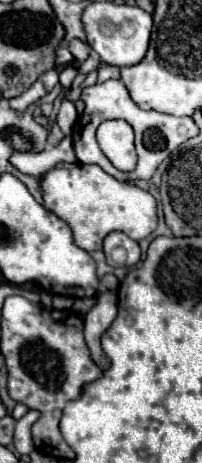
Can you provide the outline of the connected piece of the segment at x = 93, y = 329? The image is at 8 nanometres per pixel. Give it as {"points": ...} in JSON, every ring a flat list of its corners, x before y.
{"points":[[103,292,97,296,97,304,85,316,85,342,91,350,91,358,101,370,109,368,109,360,101,348,101,334,111,326,117,316,117,294]]}

